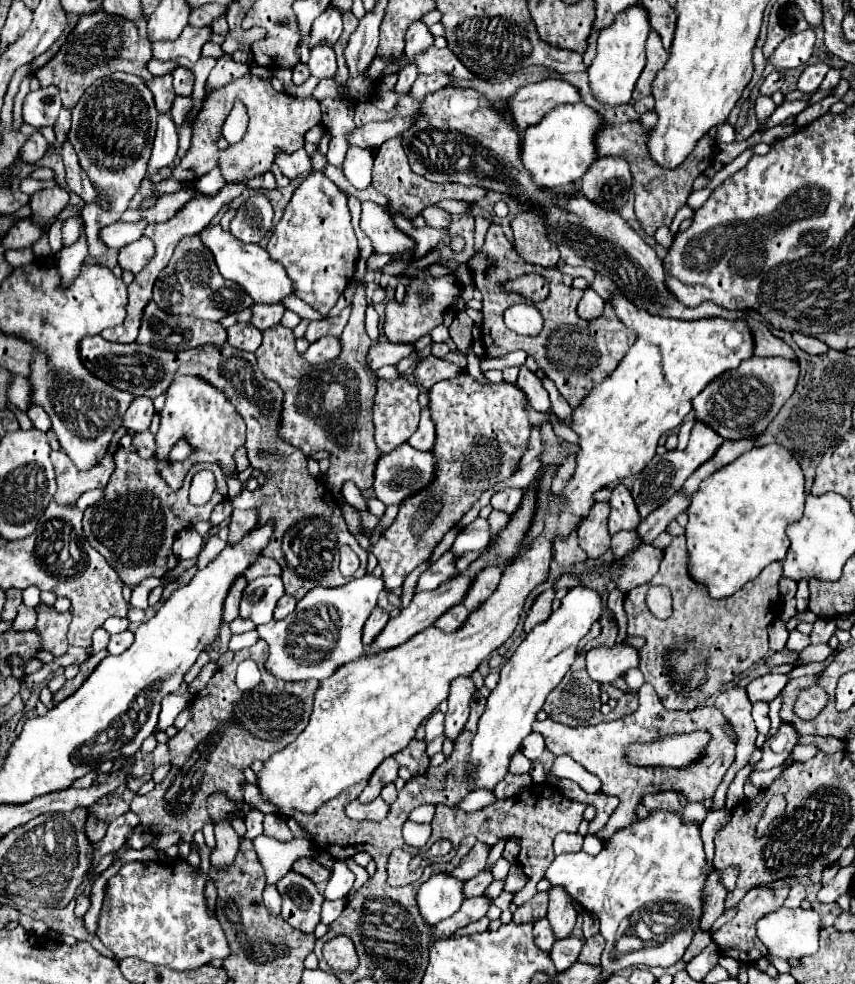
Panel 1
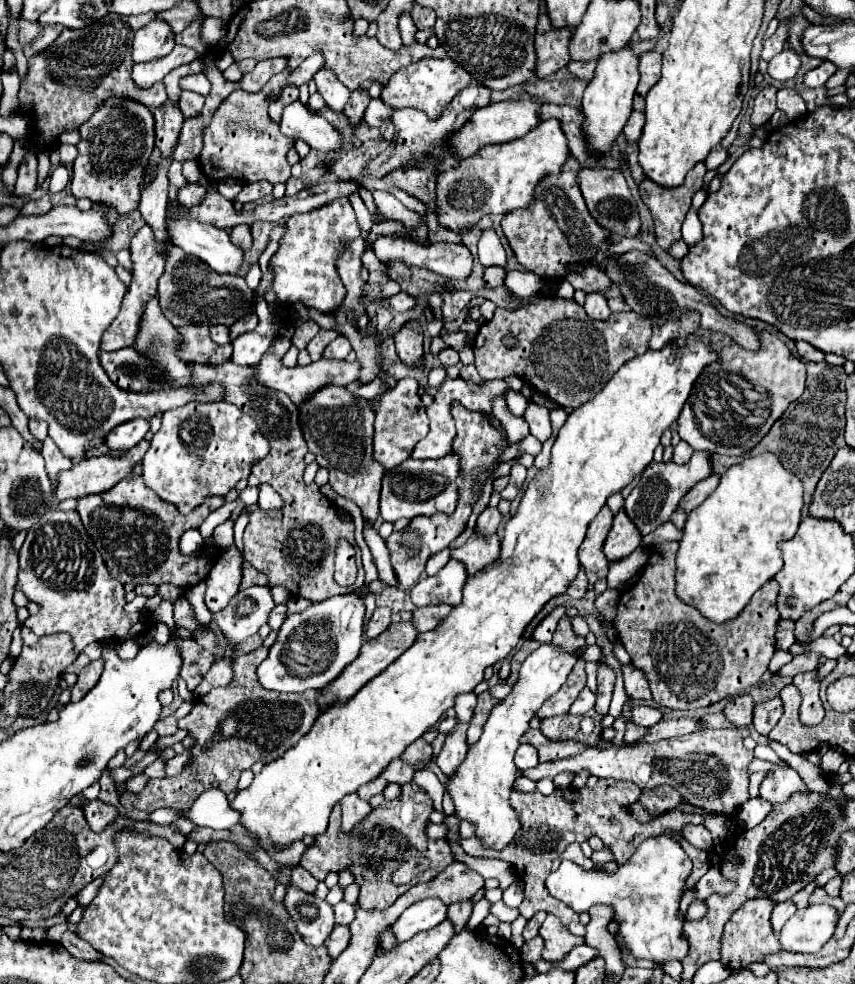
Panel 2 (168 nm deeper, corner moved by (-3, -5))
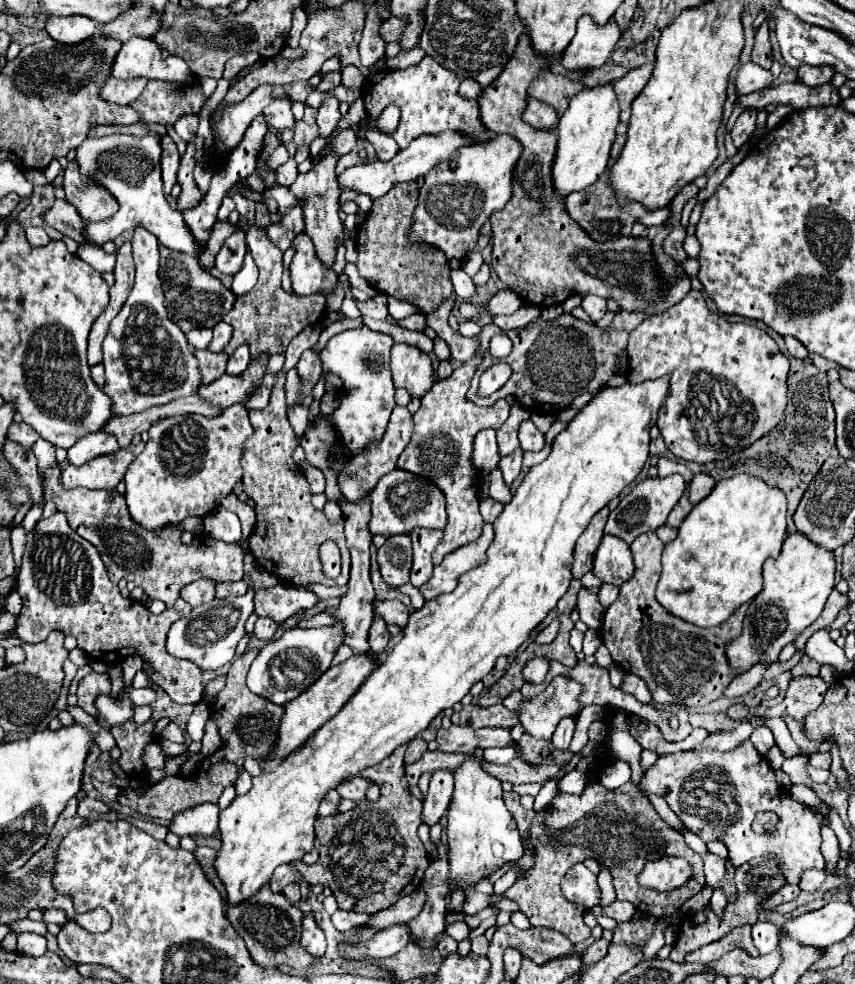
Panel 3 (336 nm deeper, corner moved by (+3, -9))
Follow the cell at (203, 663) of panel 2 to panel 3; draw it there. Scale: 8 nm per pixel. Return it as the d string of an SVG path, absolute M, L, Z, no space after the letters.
M56 512L50 518L42 518L36 524L36 528L26 534L26 550L22 556L22 566L20 566L16 590L24 600L22 612L16 618L16 634L22 642L28 642L28 644L44 642L50 632L60 630L66 636L68 634L74 636L78 640L80 650L84 650L86 654L90 654L92 658L102 660L102 662L118 664L126 656L138 654L154 666L154 674L148 674L150 680L156 682L160 688L164 688L166 694L174 702L178 702L178 704L198 704L200 702L200 698L202 698L202 678L200 678L202 670L194 662L180 660L180 658L168 654L168 650L166 650L166 636L168 636L170 626L176 620L190 614L190 610L192 610L190 604L184 600L178 600L174 604L174 608L168 608L160 616L154 616L144 604L140 604L140 602L132 604L130 600L122 598L120 588L110 582L98 550L92 544L88 544L88 540L80 538L68 526L68 520L62 512Z

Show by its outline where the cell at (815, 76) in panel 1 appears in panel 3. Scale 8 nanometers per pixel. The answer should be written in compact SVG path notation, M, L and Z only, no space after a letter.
M800 66L798 68L798 80L812 88L830 82L832 76L834 76L832 68L824 68L824 66L818 66L818 68L816 66Z

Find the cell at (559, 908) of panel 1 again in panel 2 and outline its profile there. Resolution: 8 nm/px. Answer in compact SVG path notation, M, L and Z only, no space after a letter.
M548 916L546 922L540 926L540 936L544 938L542 960L546 960L546 962L562 962L574 946L584 944L584 938L574 936L554 916Z

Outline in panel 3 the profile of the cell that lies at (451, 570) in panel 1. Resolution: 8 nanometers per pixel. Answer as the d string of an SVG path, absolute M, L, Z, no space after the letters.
M484 524L484 532L482 532L480 540L466 544L464 548L458 548L456 552L450 552L442 560L442 564L434 568L432 578L424 586L420 586L424 600L432 600L440 594L452 592L458 584L460 574L464 574L466 570L484 562L484 550L490 546L492 540L494 540L494 528L492 528L492 524Z

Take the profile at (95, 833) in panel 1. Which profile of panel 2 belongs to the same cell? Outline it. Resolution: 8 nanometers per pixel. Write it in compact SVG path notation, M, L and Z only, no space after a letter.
M92 800L84 806L84 816L94 832L102 832L118 816L118 810L102 800Z

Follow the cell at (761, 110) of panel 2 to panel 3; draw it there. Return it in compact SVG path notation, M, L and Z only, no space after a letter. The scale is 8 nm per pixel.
M746 108L746 110L740 114L740 118L736 120L736 124L734 124L734 128L732 128L732 140L734 140L734 144L736 144L738 148L740 148L742 144L746 144L746 142L750 140L752 132L756 130L756 116L758 116L756 108Z

